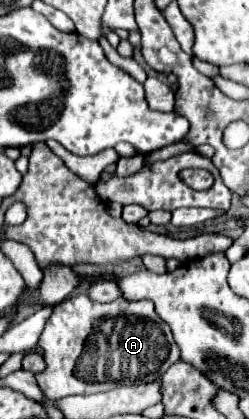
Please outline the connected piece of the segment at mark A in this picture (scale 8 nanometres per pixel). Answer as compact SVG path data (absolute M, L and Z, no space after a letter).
M86 294L72 296L72 300L64 300L54 308L52 316L44 326L38 346L44 350L46 370L42 374L36 374L36 380L40 382L46 398L52 400L60 400L72 394L106 392L118 384L156 382L160 380L160 374L164 374L164 370L168 370L180 358L178 346L170 334L170 326L158 314L154 314L152 302L130 302L118 298L112 304L98 304L92 302Z

